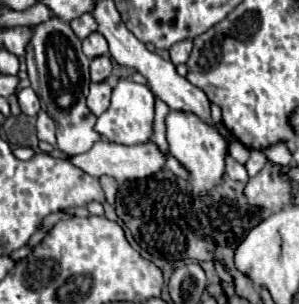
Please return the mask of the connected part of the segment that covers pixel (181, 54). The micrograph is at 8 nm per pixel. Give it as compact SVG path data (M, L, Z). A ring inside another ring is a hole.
M179 41L177 45L173 45L173 47L169 49L169 53L171 53L171 61L173 61L175 65L179 65L179 63L187 63L191 49L193 49L193 41Z

